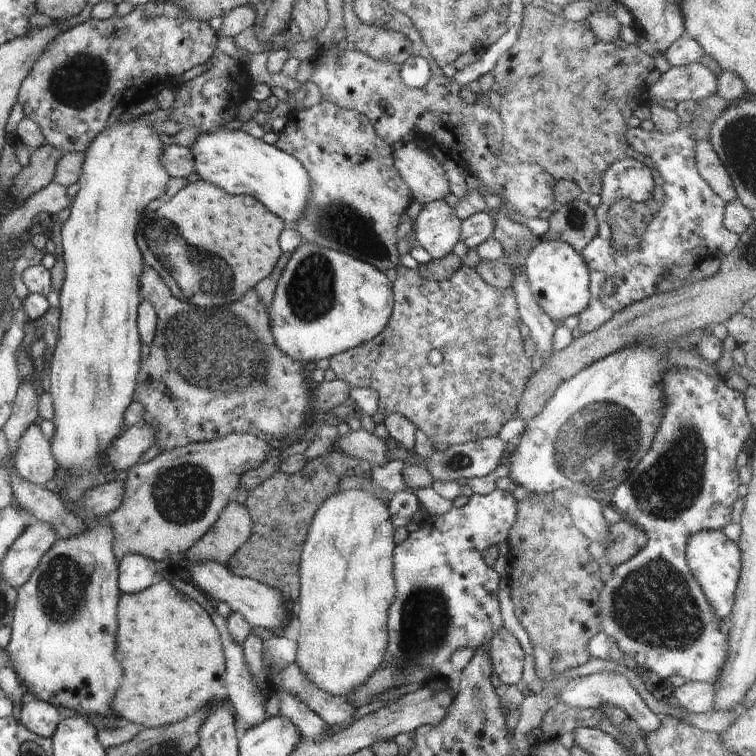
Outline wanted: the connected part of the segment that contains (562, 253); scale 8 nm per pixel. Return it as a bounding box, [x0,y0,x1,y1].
[524,239,590,324]

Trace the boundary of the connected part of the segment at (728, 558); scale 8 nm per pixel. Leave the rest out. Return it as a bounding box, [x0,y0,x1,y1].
[686,530,742,620]

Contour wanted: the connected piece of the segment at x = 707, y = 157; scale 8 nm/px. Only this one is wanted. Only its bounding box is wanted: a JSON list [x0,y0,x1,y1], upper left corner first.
[696,140,739,203]

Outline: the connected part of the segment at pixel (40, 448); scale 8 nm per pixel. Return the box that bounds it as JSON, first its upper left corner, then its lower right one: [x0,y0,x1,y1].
[14,422,58,485]

